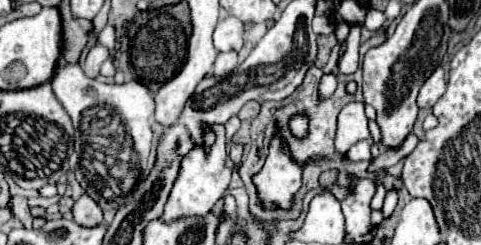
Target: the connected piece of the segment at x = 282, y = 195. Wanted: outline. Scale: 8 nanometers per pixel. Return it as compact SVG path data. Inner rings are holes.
M273 133L271 141L269 141L269 153L265 157L265 163L263 163L261 171L253 175L253 185L257 189L257 197L263 205L263 209L291 209L293 197L301 187L303 165L307 165L307 163L299 163L291 155L291 151L289 151L287 143L283 141L283 137L279 133Z

